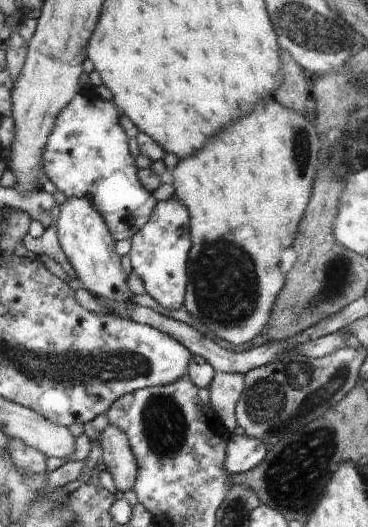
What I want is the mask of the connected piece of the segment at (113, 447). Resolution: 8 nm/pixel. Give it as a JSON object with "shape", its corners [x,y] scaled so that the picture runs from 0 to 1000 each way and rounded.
{"shape":[[[296,806],[269,829],[277,848],[274,871],[285,892],[299,896],[318,930],[348,932],[372,909],[372,869],[353,848],[348,829],[310,806]]]}

